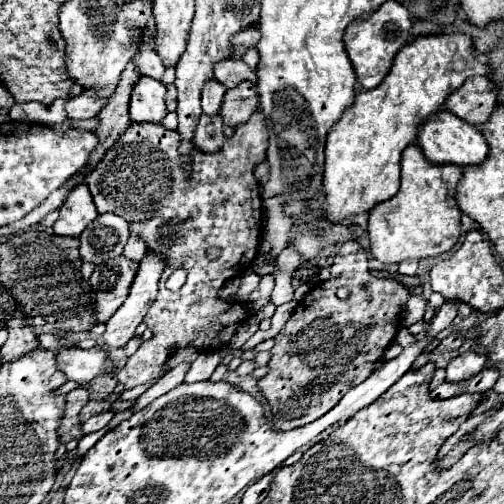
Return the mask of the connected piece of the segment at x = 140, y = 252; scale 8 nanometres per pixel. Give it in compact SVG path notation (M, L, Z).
M129 237L129 241L127 241L127 245L125 245L125 249L123 249L123 255L127 257L127 259L137 259L137 261L141 261L143 257L145 257L145 249L147 245L145 245L145 239L137 239L137 237Z

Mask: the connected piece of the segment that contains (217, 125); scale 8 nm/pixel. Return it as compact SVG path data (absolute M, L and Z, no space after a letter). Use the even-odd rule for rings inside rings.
M203 115L197 131L195 131L195 145L203 153L217 153L225 143L223 133L223 119L219 115Z

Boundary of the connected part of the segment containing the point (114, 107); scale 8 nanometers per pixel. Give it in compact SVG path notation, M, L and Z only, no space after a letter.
M131 61L125 67L125 71L121 73L121 81L119 81L117 91L113 93L113 97L107 101L107 105L99 113L99 127L93 129L93 133L99 137L99 143L91 151L91 157L89 157L87 165L81 171L77 171L77 175L73 175L73 179L69 179L69 183L67 183L69 189L83 183L83 177L93 171L93 167L101 161L105 151L119 139L119 135L125 131L125 127L129 127L129 97L131 97L133 83L139 77L141 75L135 73L133 61Z

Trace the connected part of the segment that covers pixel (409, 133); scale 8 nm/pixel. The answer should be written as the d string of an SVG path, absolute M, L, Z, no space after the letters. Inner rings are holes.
M431 35L417 37L407 43L393 63L393 71L381 87L361 91L333 131L325 145L325 203L321 217L331 223L341 223L359 213L369 213L375 205L397 195L401 185L401 153L415 141L417 127L423 119L437 113L445 99L461 87L471 75L489 75L487 63L475 57L471 37Z

